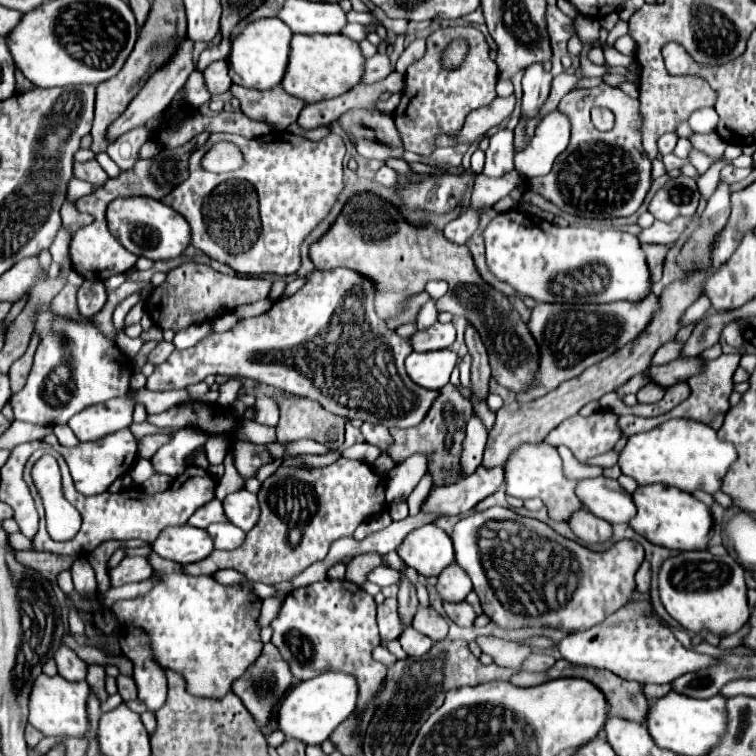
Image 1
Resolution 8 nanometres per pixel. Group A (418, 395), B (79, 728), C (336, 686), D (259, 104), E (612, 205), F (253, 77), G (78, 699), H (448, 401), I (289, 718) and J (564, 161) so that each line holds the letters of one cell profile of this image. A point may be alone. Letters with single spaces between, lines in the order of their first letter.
A
B G
C I
D
E J
F
H

